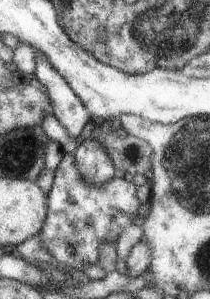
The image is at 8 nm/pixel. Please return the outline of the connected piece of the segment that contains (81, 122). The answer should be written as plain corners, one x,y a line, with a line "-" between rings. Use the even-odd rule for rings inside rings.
36,50
36,65
33,76
46,87
46,94
53,106
52,114
66,128
71,138
78,139
90,119
85,104
42,51

